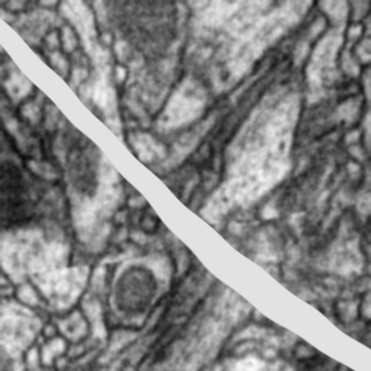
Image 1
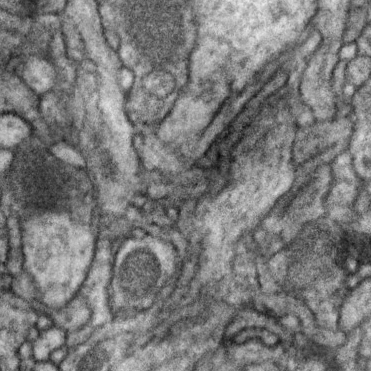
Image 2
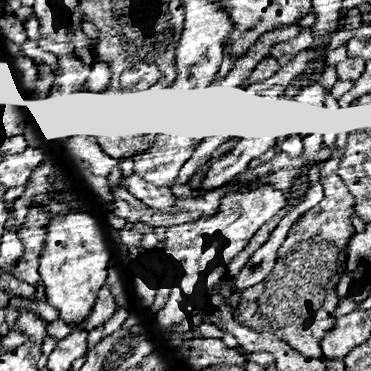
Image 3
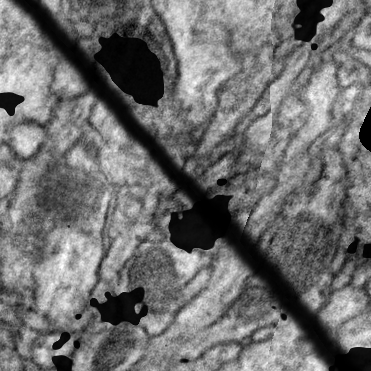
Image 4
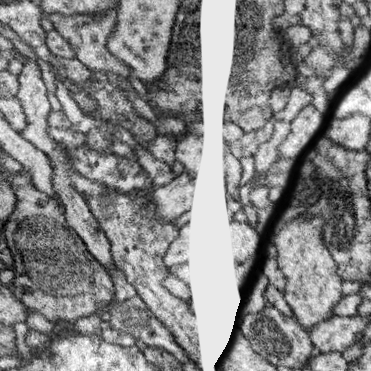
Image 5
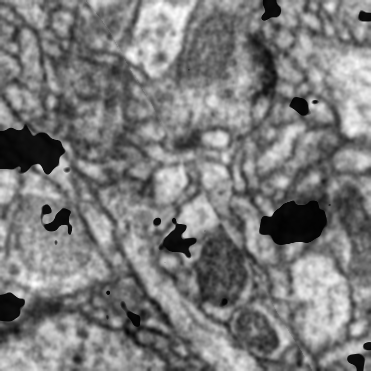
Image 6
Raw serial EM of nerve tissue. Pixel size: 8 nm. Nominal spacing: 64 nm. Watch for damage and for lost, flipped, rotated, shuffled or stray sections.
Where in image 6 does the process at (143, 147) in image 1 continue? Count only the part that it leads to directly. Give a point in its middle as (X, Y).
(168, 183)

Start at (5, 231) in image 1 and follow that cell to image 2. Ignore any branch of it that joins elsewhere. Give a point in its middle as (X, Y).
(58, 246)

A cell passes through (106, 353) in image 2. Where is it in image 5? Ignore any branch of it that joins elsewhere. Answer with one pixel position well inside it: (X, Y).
(282, 342)

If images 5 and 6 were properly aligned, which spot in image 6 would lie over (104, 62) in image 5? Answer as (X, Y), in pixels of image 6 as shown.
(102, 43)

